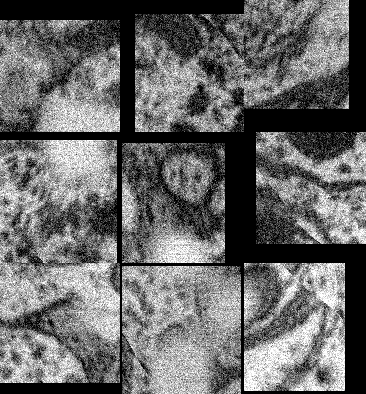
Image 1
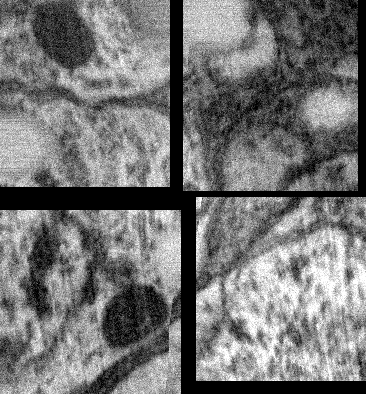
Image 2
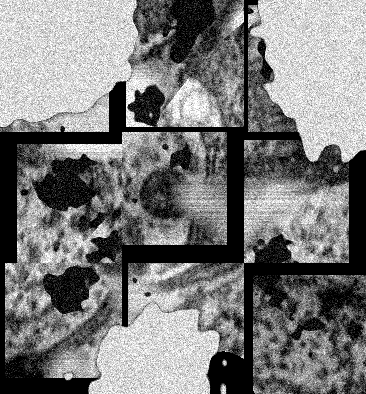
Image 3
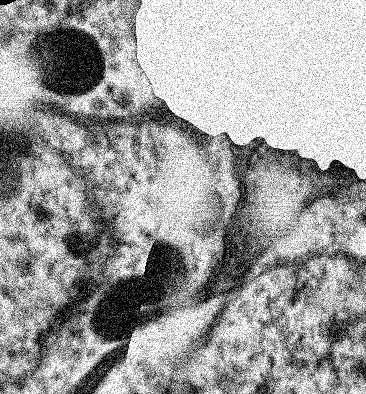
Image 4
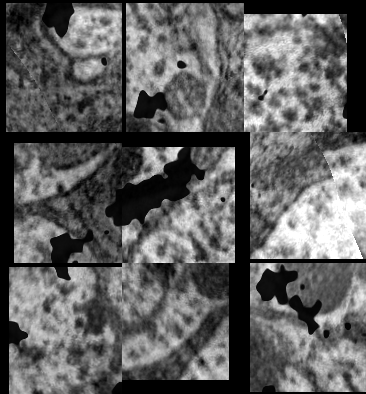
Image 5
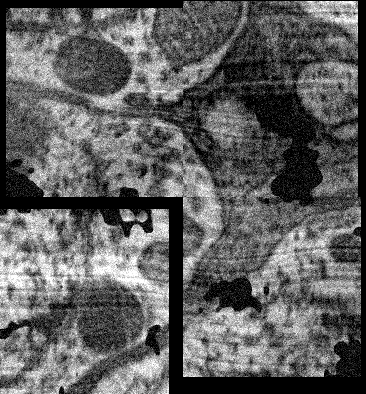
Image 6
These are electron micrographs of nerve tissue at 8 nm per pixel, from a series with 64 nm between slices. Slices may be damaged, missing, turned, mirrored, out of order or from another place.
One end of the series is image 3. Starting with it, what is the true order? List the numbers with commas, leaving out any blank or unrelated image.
3, 5, 6, 4, 1, 2

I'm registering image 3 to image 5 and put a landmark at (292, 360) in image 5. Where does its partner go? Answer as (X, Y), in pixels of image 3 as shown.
(19, 127)

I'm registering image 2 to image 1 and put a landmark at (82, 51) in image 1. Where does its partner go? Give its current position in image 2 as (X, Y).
(336, 148)

